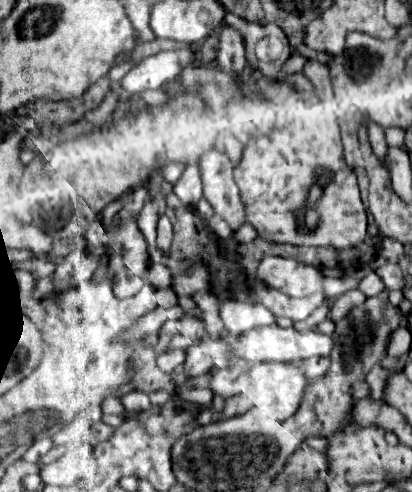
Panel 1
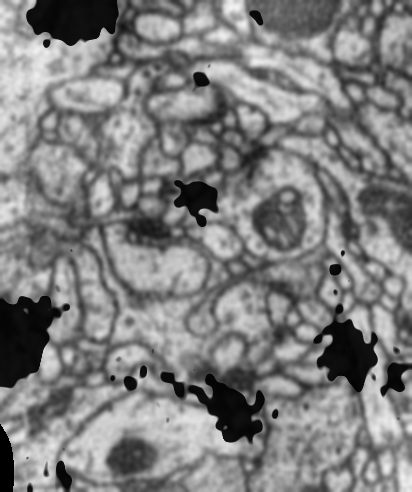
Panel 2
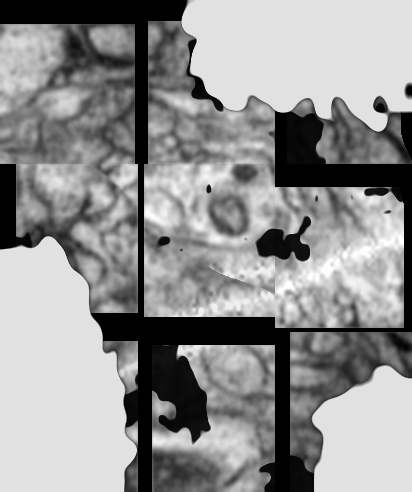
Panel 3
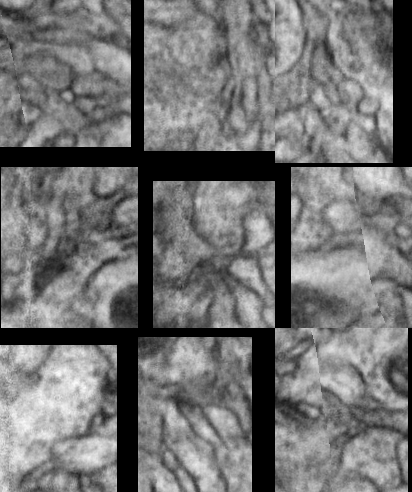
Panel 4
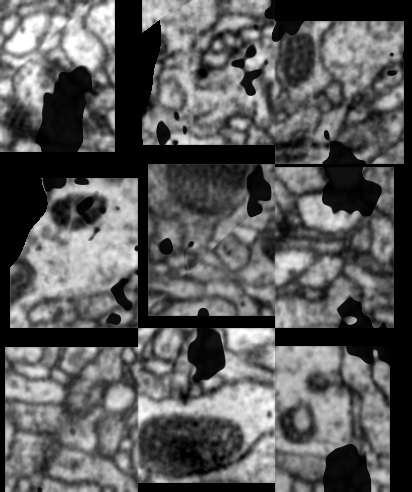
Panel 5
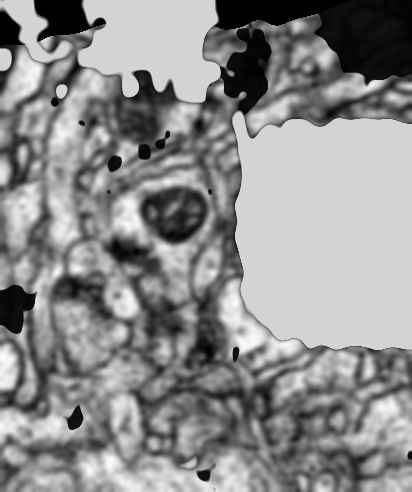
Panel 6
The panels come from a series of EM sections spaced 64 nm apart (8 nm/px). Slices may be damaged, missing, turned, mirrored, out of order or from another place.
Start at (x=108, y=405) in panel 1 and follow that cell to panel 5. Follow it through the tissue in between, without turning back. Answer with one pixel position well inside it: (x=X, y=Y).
(x=233, y=43)

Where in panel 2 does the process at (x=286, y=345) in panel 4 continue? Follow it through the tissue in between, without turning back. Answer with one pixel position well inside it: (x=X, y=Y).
(x=153, y=164)

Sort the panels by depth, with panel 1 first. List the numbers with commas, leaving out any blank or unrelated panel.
1, 5, 3, 4, 2, 6

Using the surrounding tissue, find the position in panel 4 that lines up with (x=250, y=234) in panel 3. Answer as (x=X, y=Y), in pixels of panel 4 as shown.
(x=276, y=70)

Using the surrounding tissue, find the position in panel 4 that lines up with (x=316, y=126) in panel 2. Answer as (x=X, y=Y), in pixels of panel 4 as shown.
(x=152, y=447)

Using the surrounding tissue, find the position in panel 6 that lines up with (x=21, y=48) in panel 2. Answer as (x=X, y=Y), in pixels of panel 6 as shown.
(x=86, y=483)

